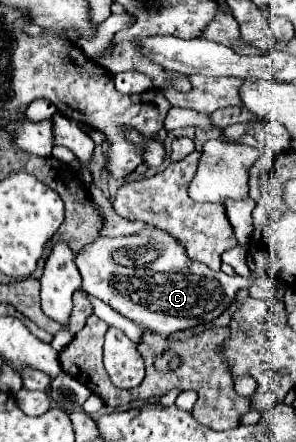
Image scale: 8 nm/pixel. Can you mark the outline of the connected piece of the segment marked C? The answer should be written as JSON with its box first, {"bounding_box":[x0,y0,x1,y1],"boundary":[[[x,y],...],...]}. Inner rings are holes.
{"bounding_box":[75,231,251,337],"boundary":[[[163,231],[129,237],[99,237],[75,255],[81,273],[81,287],[107,303],[133,323],[163,337],[197,325],[213,323],[235,299],[239,289],[251,287],[251,279],[211,271],[199,261],[191,261],[181,243]]]}

